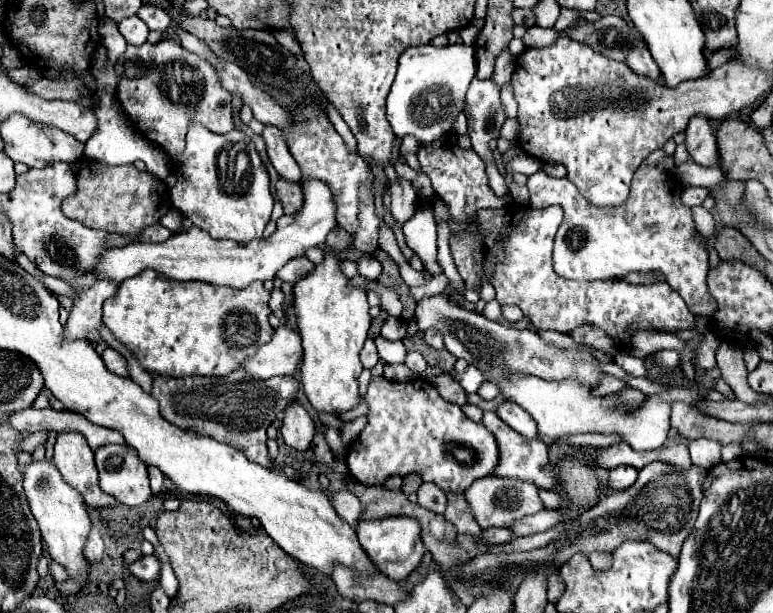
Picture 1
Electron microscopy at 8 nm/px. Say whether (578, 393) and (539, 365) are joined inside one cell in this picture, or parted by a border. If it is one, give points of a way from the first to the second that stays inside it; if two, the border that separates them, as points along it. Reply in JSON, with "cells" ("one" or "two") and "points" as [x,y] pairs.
{"cells":"two","points":[[511,373],[520,372],[547,380],[576,378],[582,383],[588,383],[589,386],[594,387]]}

